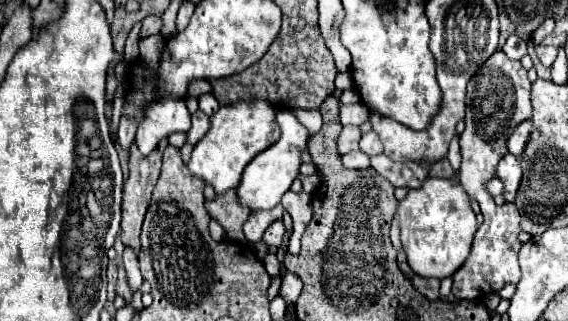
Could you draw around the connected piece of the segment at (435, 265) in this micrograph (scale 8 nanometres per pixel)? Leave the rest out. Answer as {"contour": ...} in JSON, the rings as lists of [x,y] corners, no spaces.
{"contour":[[[429,177],[419,189],[409,189],[407,197],[399,201],[397,217],[407,263],[419,277],[445,279],[465,263],[477,231],[477,219],[471,209],[471,197],[459,183]]]}

